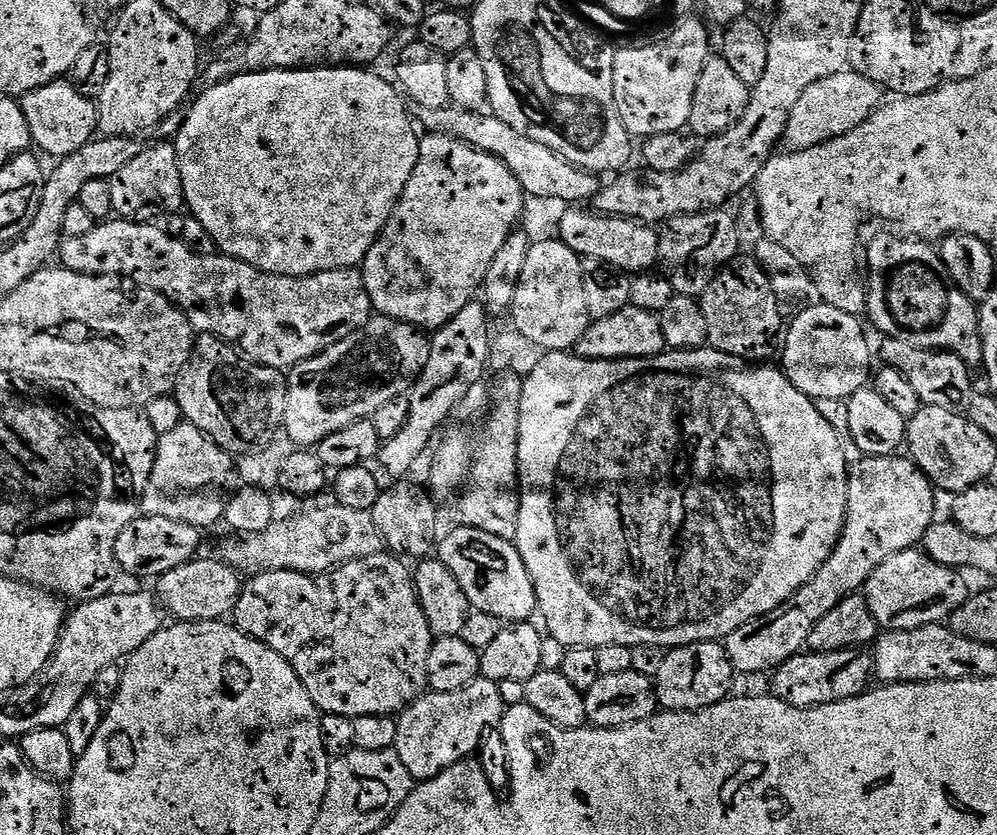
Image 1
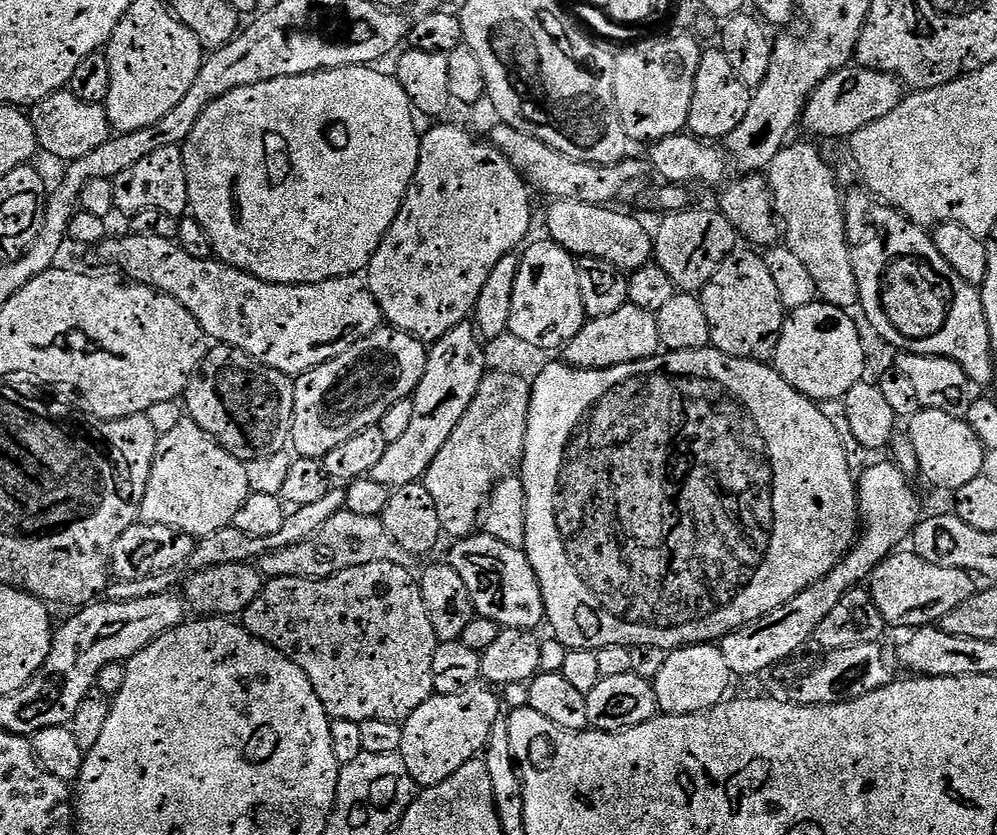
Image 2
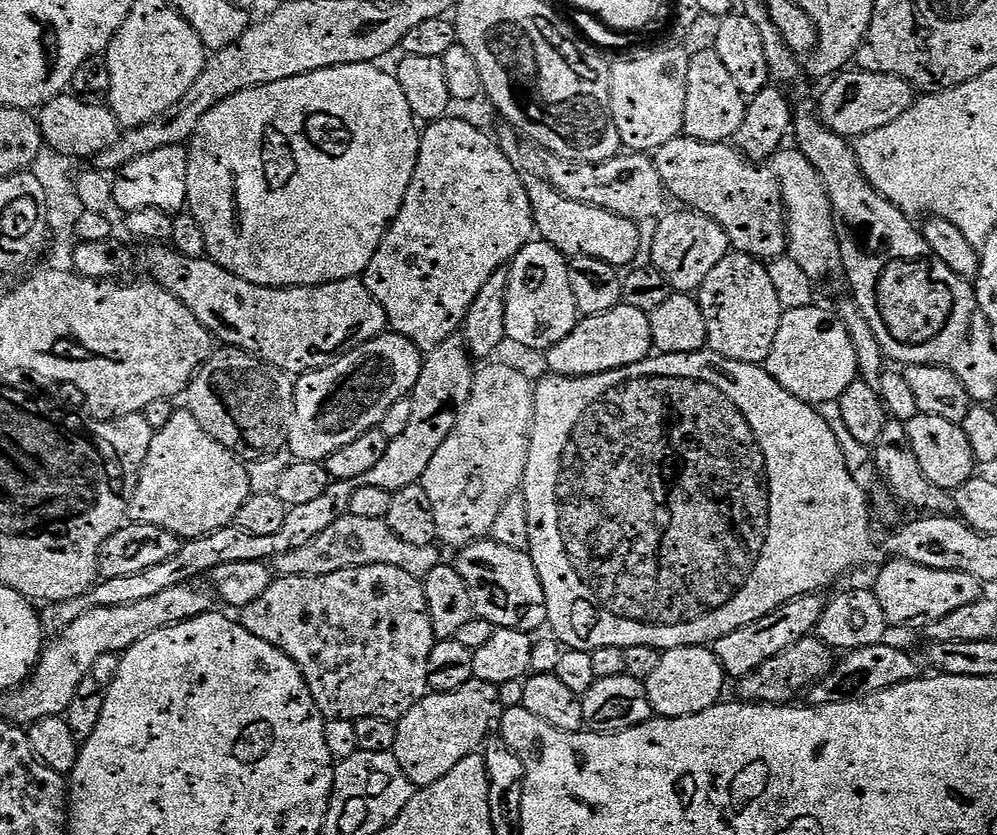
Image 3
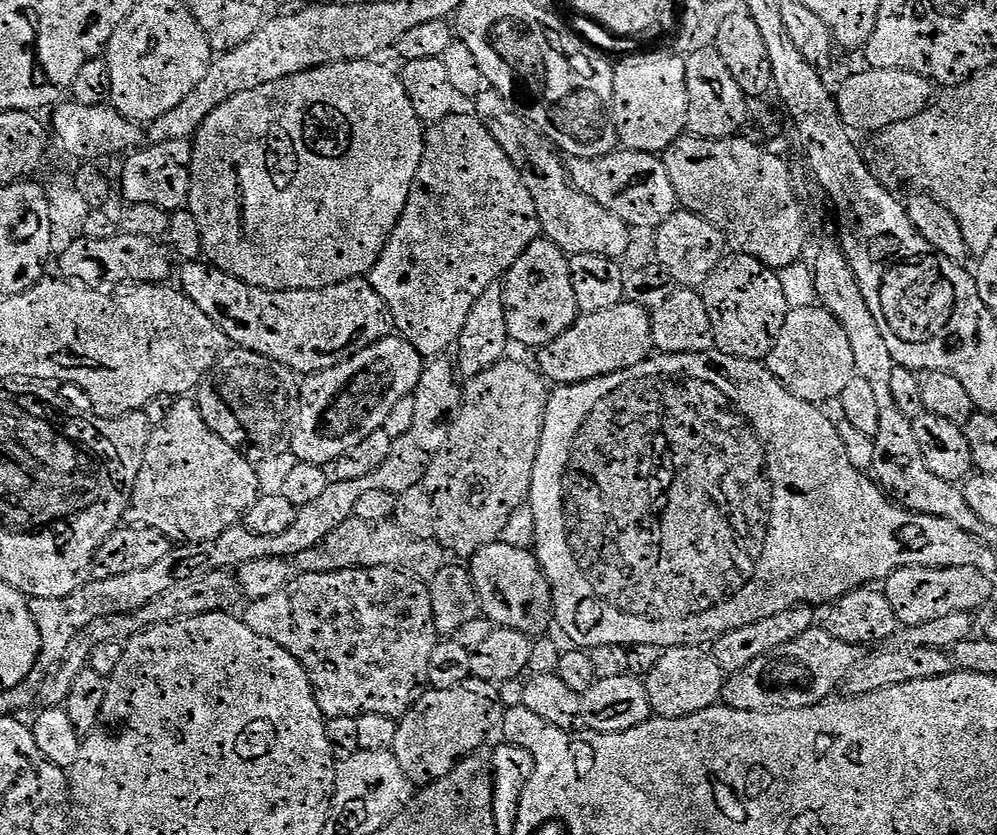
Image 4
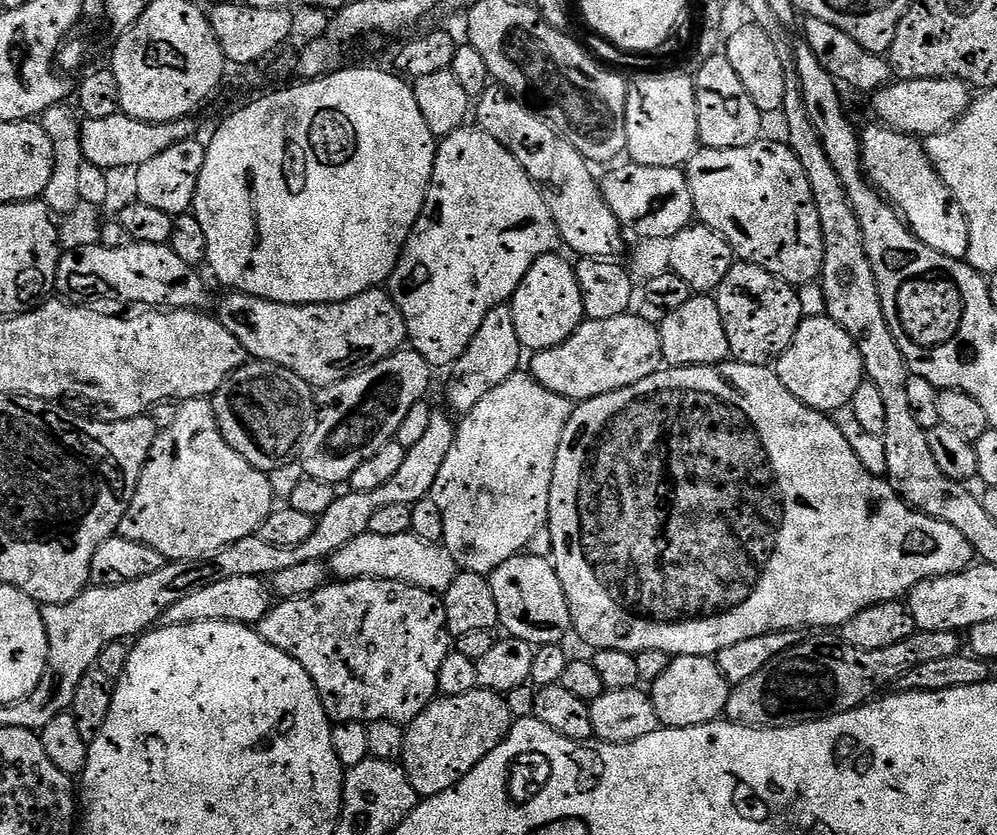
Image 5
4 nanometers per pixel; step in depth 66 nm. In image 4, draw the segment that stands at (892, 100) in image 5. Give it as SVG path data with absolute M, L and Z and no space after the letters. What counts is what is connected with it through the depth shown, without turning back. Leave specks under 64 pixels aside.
M877 68L867 70L868 72L856 72L844 85L841 86L840 92L835 93L836 105L840 107L840 116L844 119L844 124L853 133L873 132L879 134L891 124L900 124L903 120L909 120L922 114L933 103L934 85L932 81L924 76L919 76L913 72L903 72L897 68Z

